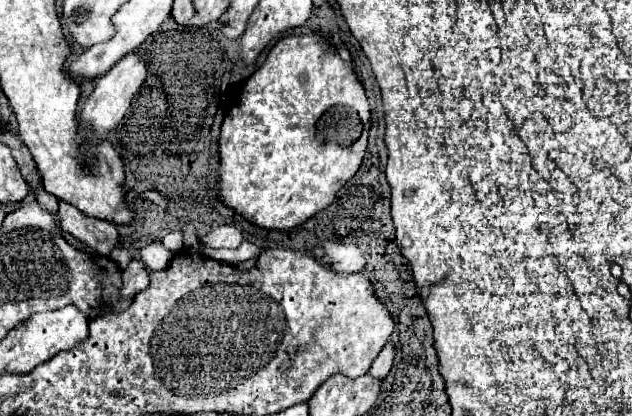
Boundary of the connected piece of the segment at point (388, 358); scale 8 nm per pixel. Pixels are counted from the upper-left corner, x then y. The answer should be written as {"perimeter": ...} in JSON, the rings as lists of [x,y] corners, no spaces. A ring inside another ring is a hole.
{"perimeter":[[[388,342],[388,344],[380,350],[380,354],[376,356],[376,360],[372,362],[370,374],[372,374],[374,378],[386,378],[388,372],[390,372],[390,368],[392,368],[392,364],[394,364],[394,344]]]}

